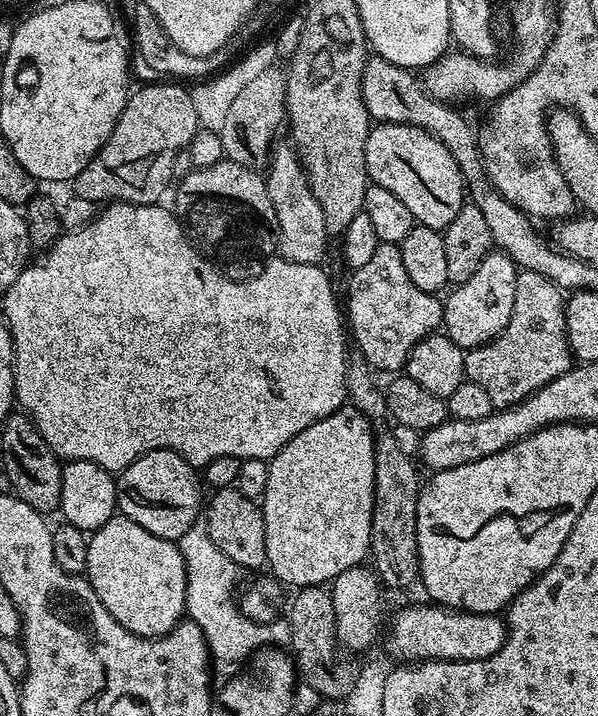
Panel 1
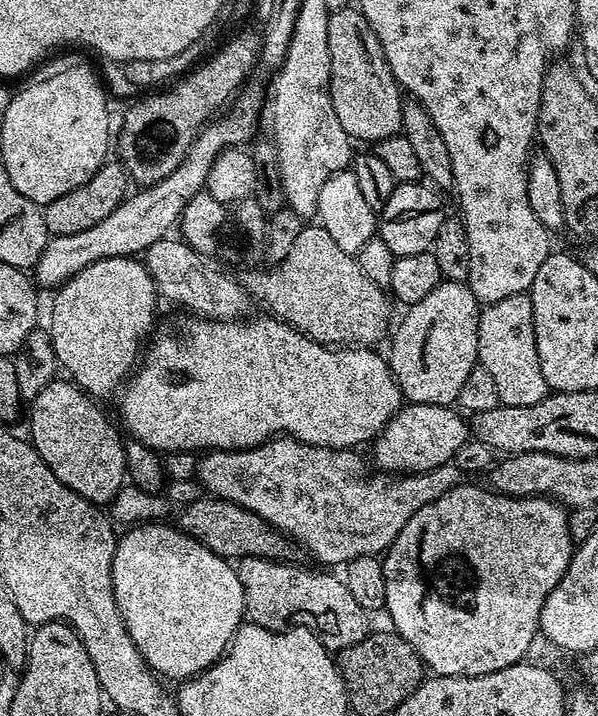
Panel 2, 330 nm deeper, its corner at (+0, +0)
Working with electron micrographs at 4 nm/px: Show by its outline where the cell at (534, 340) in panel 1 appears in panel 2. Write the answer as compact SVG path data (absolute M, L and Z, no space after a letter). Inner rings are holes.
M528 292L510 294L502 302L485 304L478 322L478 363L490 375L498 389L498 398L506 406L534 406L550 394L538 362L538 342L534 338L534 306Z

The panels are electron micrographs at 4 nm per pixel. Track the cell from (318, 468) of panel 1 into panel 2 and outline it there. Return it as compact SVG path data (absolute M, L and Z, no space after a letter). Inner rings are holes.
M405 403L396 411L394 418L390 418L388 425L380 431L374 441L376 464L380 467L377 469L384 474L429 472L455 461L456 451L469 439L469 425L455 407Z

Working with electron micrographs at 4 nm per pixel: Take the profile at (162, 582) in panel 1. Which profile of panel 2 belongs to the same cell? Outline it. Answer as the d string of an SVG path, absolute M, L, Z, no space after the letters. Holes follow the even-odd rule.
M153 522L129 527L125 532L128 533L125 536L123 533L117 539L116 553L114 554L114 562L112 563L112 589L114 590L114 602L118 606L118 614L122 614L122 622L126 626L126 630L130 634L134 646L142 654L142 658L146 661L148 667L156 673L157 677L163 678L165 681L176 680L175 682L191 680L193 676L199 676L201 672L206 671L211 664L216 663L227 652L234 634L245 619L246 613L244 611L242 582L238 582L238 574L235 567L229 561L225 560L223 556L214 554L206 546L202 546L202 542L198 542L194 537L181 532L179 527L169 526L164 522Z

